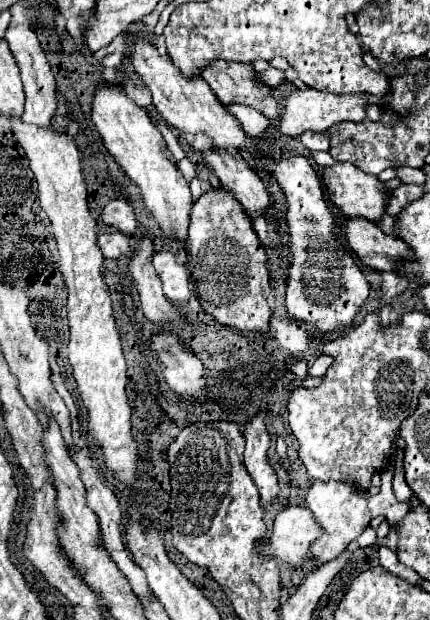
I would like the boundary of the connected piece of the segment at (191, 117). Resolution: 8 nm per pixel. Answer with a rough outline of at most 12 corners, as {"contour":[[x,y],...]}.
{"contour":[[148,40],[128,56],[158,114],[182,134],[240,152],[248,134],[202,78]]}

